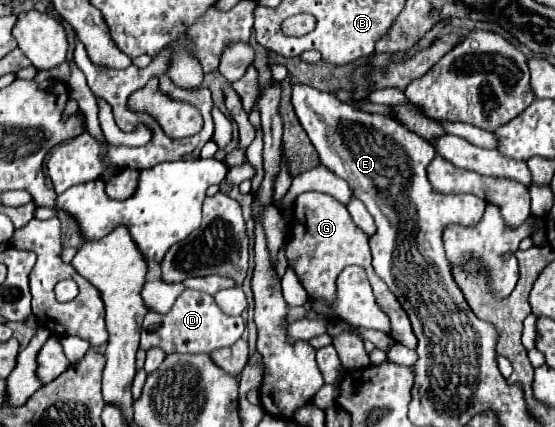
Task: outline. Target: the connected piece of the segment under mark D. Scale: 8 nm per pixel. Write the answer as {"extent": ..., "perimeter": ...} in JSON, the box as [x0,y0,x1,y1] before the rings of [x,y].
{"extent":[142,289,246,353],"perimeter":[[[186,289],[172,309],[164,315],[148,311],[142,327],[142,347],[162,347],[166,353],[210,353],[214,349],[230,347],[244,335],[246,323],[242,317],[232,317],[220,311],[214,303],[214,297],[202,291]]]}

